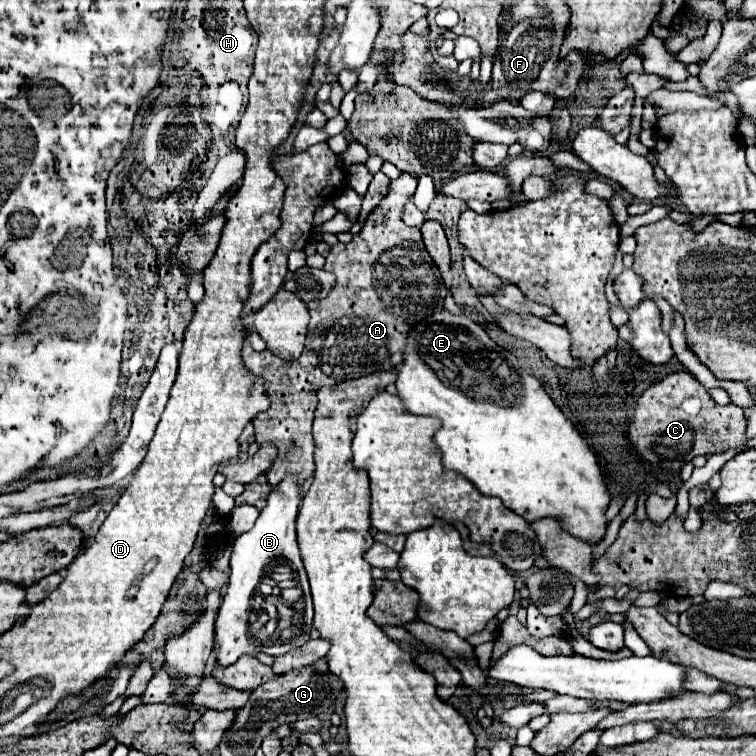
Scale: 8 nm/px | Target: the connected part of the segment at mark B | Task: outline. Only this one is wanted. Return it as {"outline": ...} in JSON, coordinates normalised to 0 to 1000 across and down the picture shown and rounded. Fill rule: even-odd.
{"outline":[[[377,630],[356,653],[353,669],[345,675],[337,696],[311,712],[308,733],[306,733],[306,762],[303,775],[295,788],[287,823],[284,823],[284,870],[292,881],[303,881],[313,876],[319,865],[337,865],[337,844],[329,833],[329,812],[332,812],[332,788],[343,775],[345,765],[366,746],[382,746],[388,754],[403,754],[398,743],[398,733],[393,725],[390,709],[390,685],[396,677],[396,667],[401,661],[401,640],[396,630]]]}

